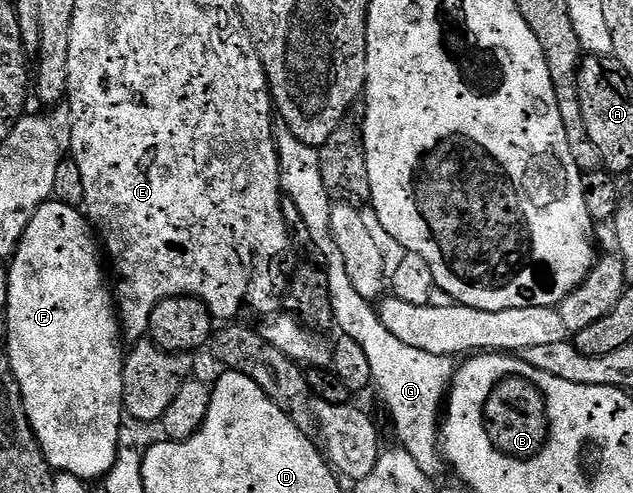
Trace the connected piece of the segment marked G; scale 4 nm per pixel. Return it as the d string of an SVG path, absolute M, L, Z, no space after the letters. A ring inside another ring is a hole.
M282 125L275 127L275 148L279 154L279 186L282 194L293 201L293 205L297 205L301 221L305 221L309 229L309 237L313 237L318 258L327 269L334 326L340 327L338 330L342 334L353 337L353 341L361 345L369 361L374 390L379 390L391 414L391 423L399 438L398 446L408 451L423 473L438 477L443 467L445 471L445 460L441 454L441 412L445 407L451 380L455 378L456 360L449 355L413 349L413 345L405 345L405 341L393 337L393 333L381 325L378 310L369 300L361 297L353 281L349 281L349 273L345 273L345 257L341 257L337 241L333 241L333 229L329 225L333 196L325 189L325 181L321 177L319 148L305 145L305 141L297 141L297 137L293 137L293 133L289 133L289 129Z

